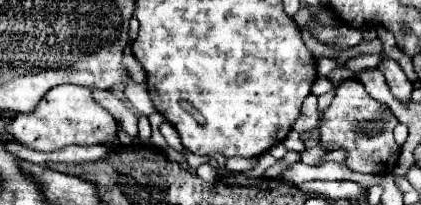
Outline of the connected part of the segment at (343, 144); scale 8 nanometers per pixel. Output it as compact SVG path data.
M345 79L335 89L335 99L331 101L331 105L323 111L323 119L319 123L319 143L327 151L347 151L347 167L353 171L391 173L401 151L401 147L393 139L393 129L397 123L397 117L389 111L387 105L367 95L361 81Z

